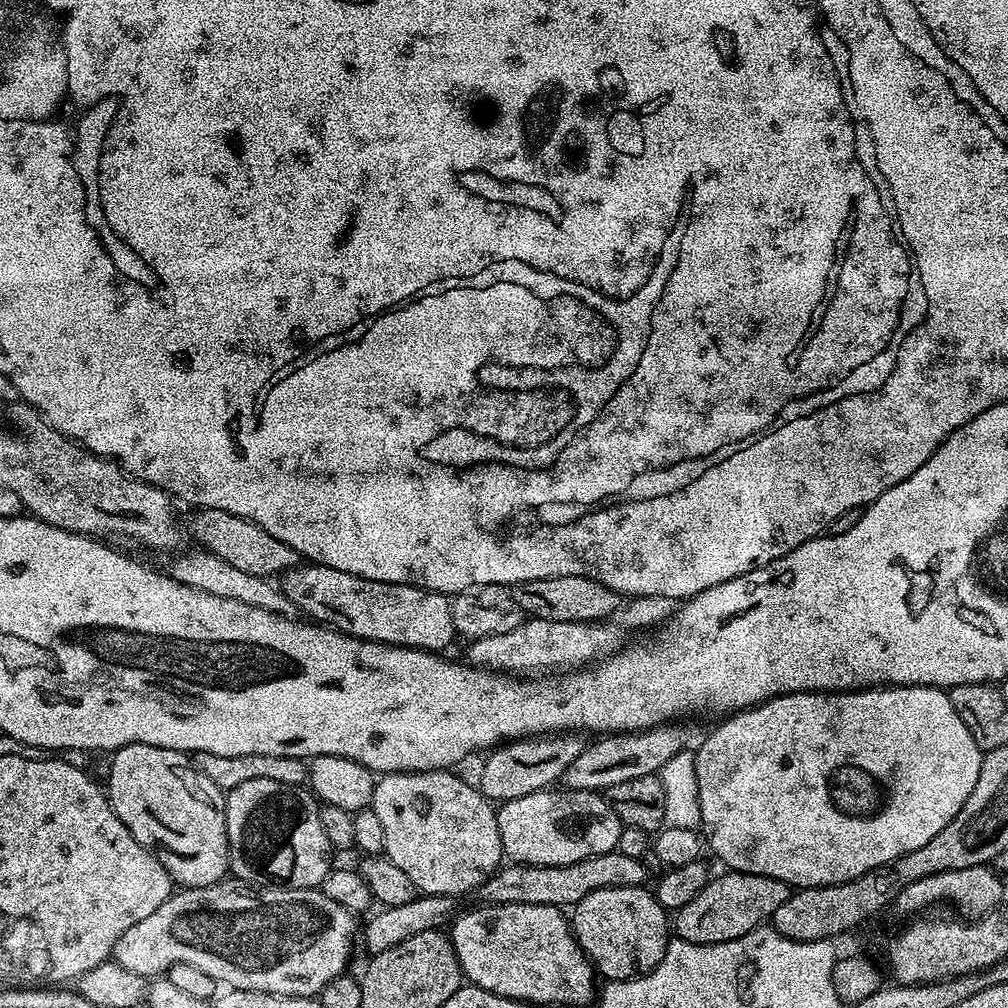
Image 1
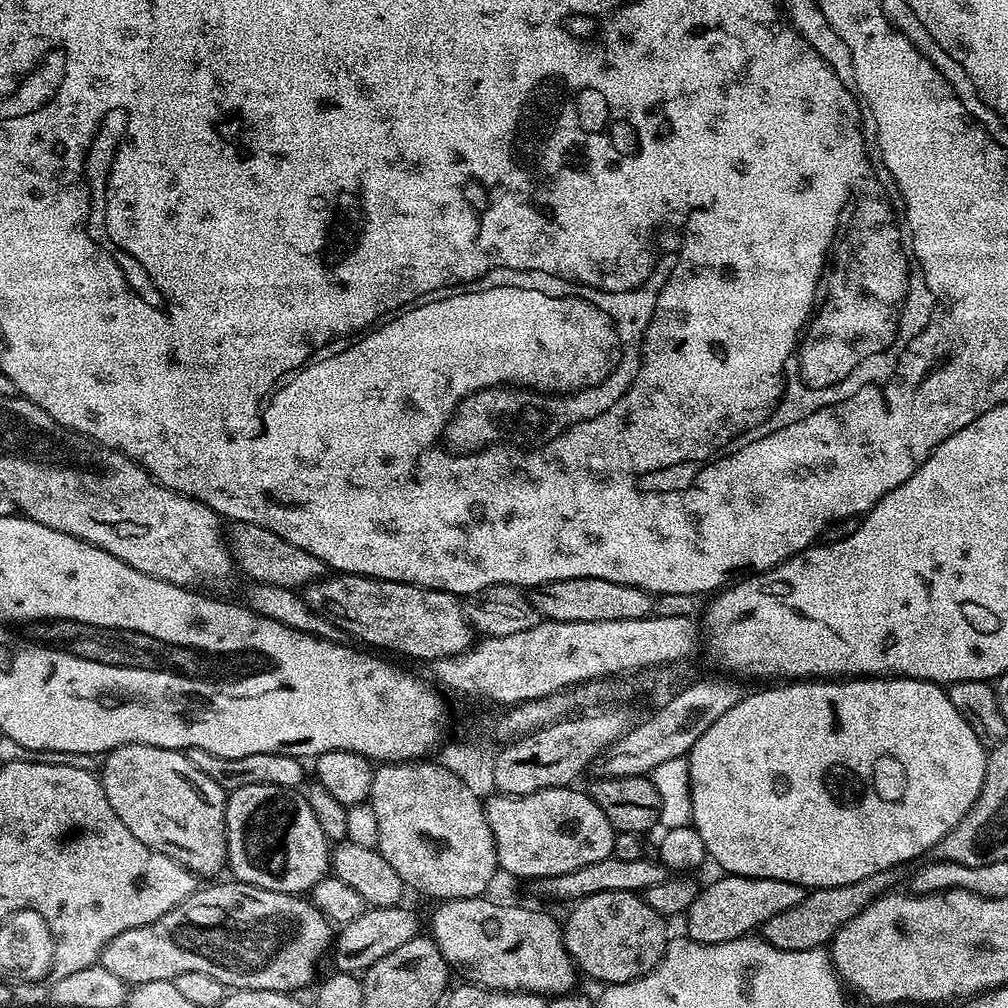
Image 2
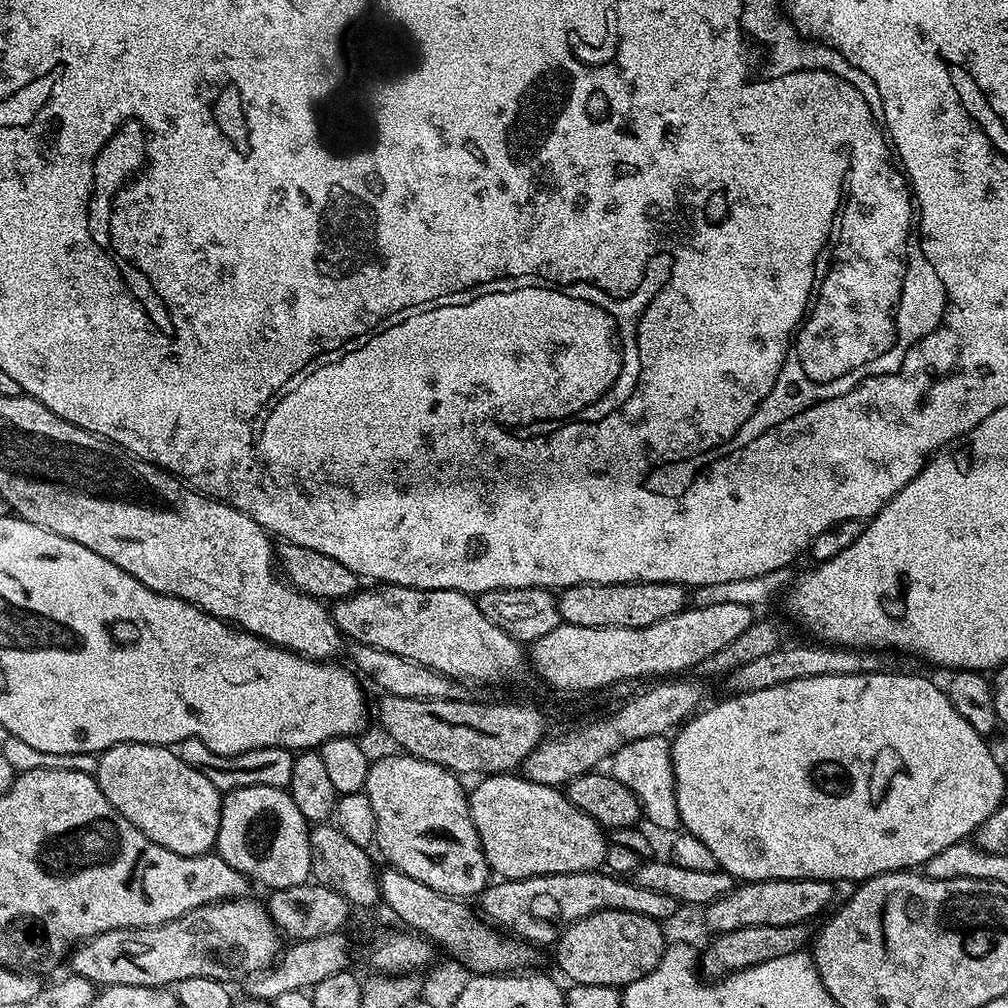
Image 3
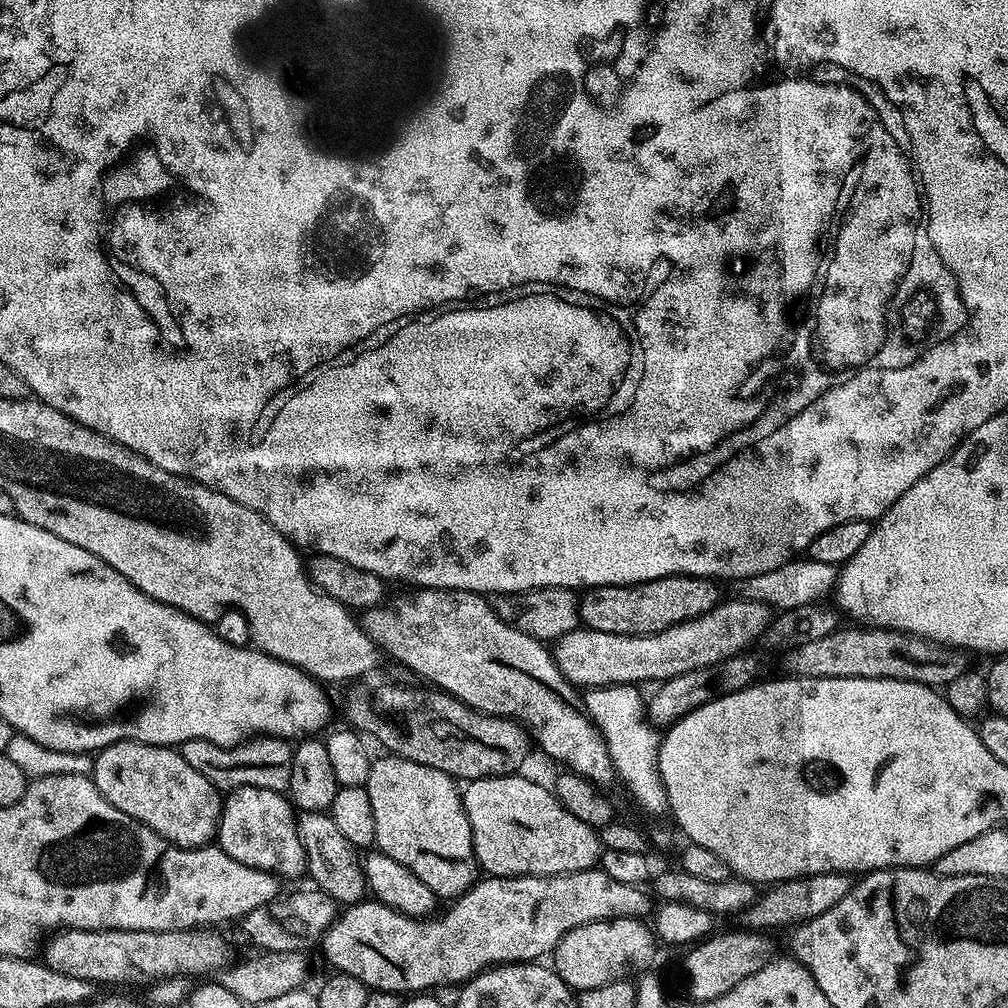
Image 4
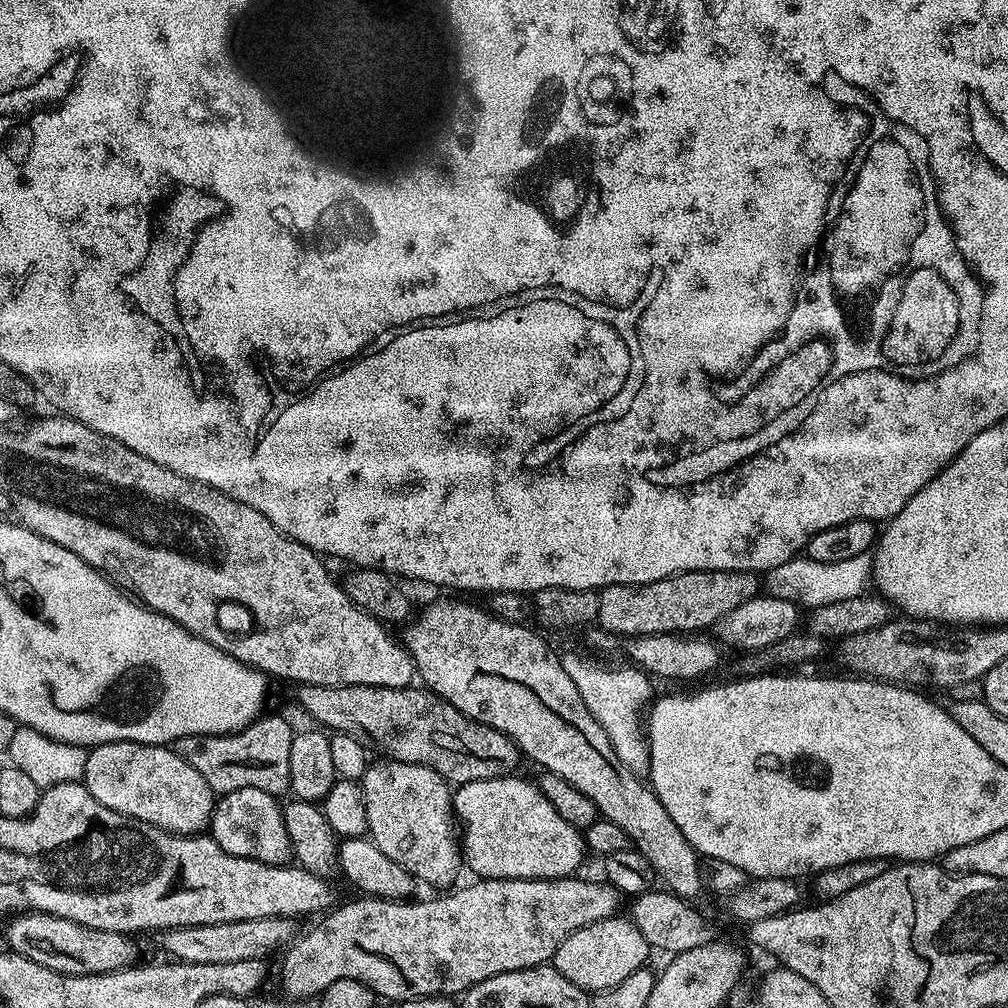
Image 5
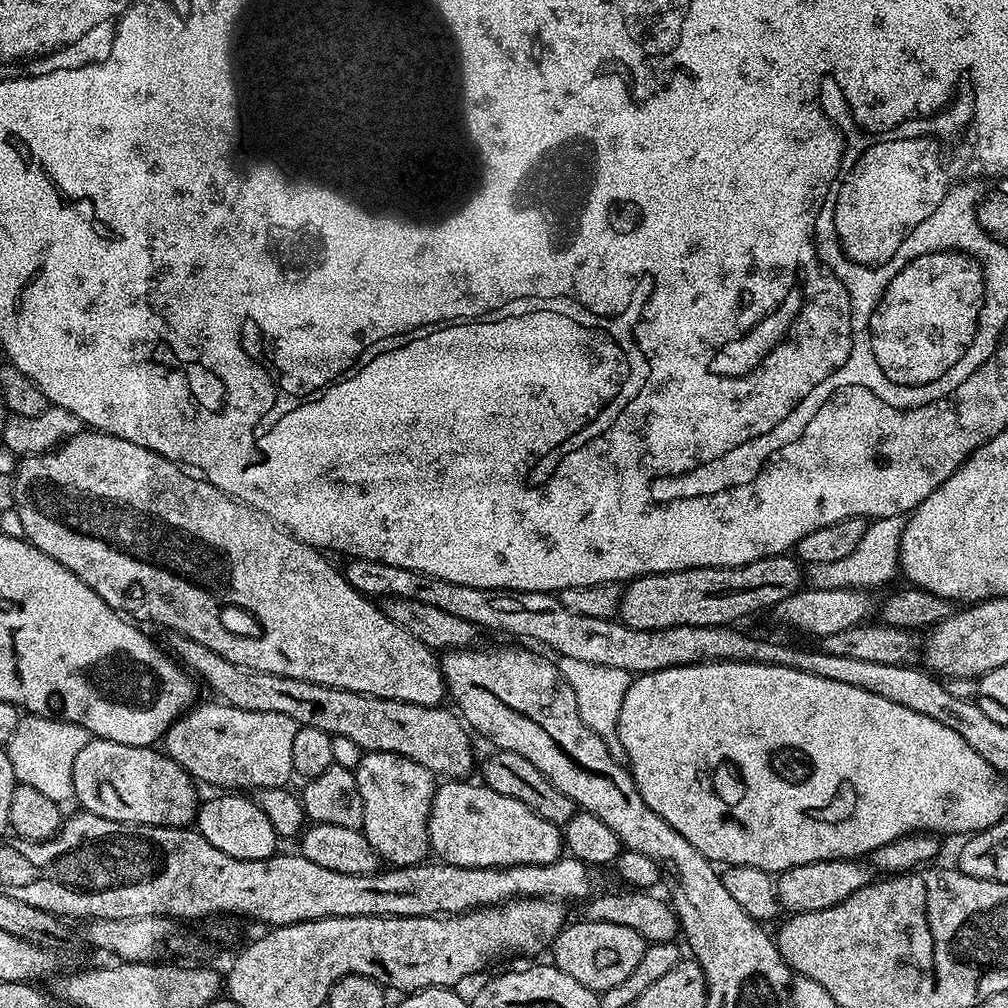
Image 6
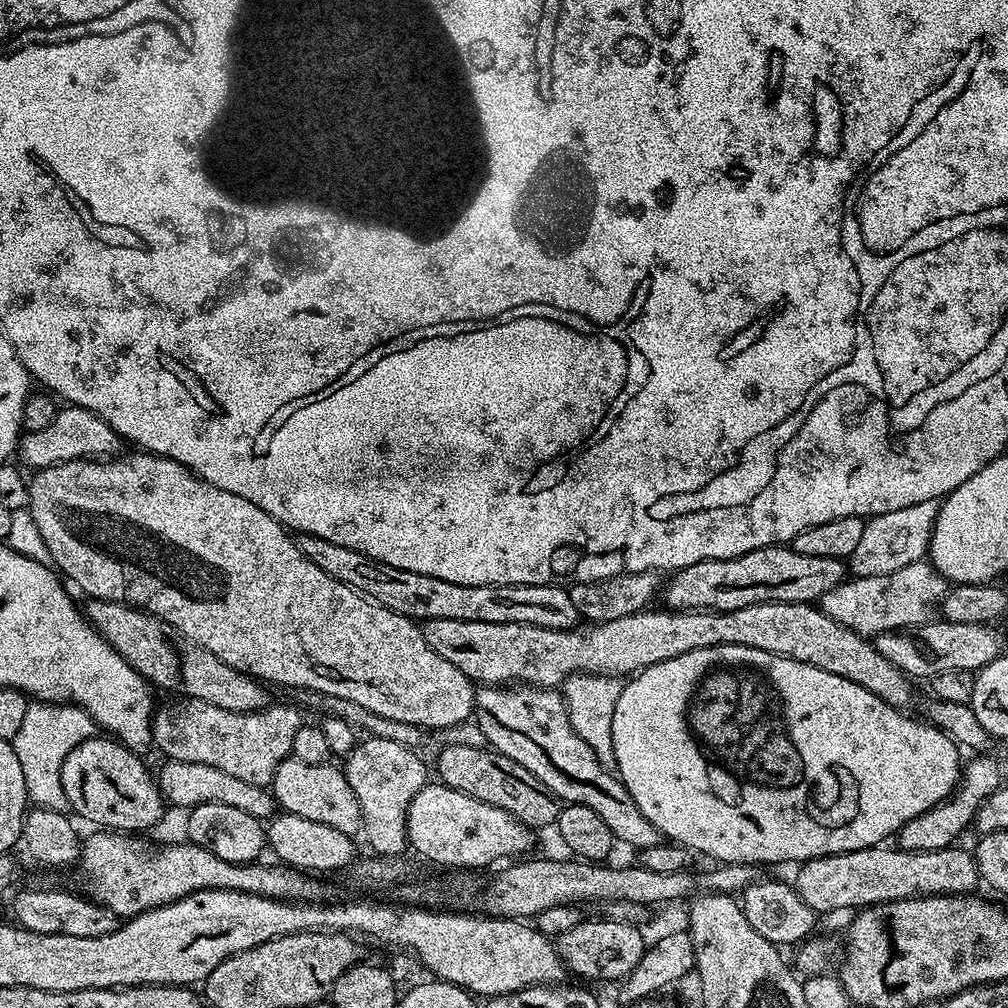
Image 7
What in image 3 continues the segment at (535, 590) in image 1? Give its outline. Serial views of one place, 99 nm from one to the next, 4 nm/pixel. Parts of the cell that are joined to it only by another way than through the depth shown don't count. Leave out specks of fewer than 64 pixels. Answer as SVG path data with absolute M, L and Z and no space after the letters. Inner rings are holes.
M639 580L636 584L575 584L559 593L556 605L560 610L560 619L565 624L641 628L654 626L654 622L662 622L684 611L689 600L689 593L683 584Z

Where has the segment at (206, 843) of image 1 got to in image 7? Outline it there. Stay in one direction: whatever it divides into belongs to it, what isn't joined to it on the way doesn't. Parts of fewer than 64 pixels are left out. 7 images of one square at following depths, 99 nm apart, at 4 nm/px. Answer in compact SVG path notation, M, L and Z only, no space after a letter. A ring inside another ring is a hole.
M93 738L82 742L74 750L70 750L70 754L66 754L66 762L62 762L62 790L66 790L66 798L68 799L69 809L74 813L77 812L84 820L89 820L90 823L96 824L92 826L99 826L104 830L115 830L117 832L123 832L125 834L140 834L143 833L143 828L152 828L160 819L164 816L164 808L166 809L166 801L164 795L160 792L160 785L157 777L148 773L146 765L140 761L141 757L132 749L124 747L119 740L115 738L104 738L108 740L100 740L101 738Z

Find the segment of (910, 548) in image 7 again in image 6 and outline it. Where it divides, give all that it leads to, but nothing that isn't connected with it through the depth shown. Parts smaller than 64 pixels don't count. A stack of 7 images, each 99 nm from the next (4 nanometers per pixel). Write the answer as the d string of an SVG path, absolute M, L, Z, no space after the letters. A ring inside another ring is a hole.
M899 516L872 520L866 534L858 541L857 548L846 558L835 562L810 564L806 568L806 580L813 588L822 590L842 590L843 588L863 588L873 590L891 582L898 576L900 567L900 543L904 533L904 520Z

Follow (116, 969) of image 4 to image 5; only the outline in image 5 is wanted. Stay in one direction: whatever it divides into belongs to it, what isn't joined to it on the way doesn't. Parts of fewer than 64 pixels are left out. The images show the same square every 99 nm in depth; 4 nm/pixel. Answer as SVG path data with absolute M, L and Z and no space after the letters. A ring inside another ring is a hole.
M21 911L7 921L8 944L11 951L19 956L30 958L42 966L50 966L50 970L58 970L66 974L98 974L118 968L130 968L137 963L135 948L127 941L125 933L110 930L94 930L90 926L82 926L78 922L70 922L61 916L51 916L48 912Z

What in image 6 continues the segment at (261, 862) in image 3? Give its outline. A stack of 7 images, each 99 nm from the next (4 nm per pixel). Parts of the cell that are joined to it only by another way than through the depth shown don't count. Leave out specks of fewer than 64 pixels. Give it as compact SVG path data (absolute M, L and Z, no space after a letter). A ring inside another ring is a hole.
M216 794L213 800L199 805L194 821L195 831L200 833L210 846L218 846L222 854L230 854L230 858L239 860L269 860L277 855L278 837L274 826L270 826L270 818L262 814L255 799L248 794Z

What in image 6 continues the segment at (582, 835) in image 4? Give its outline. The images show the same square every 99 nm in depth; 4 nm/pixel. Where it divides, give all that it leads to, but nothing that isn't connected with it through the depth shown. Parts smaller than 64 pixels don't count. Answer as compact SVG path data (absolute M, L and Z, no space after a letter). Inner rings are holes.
M452 778L441 783L432 795L432 809L428 815L428 847L437 852L446 864L463 868L509 868L523 864L549 864L560 859L565 851L564 837L557 825L546 822L530 806L522 806L518 798L506 798L498 790L490 790L483 782L464 784L463 779Z

